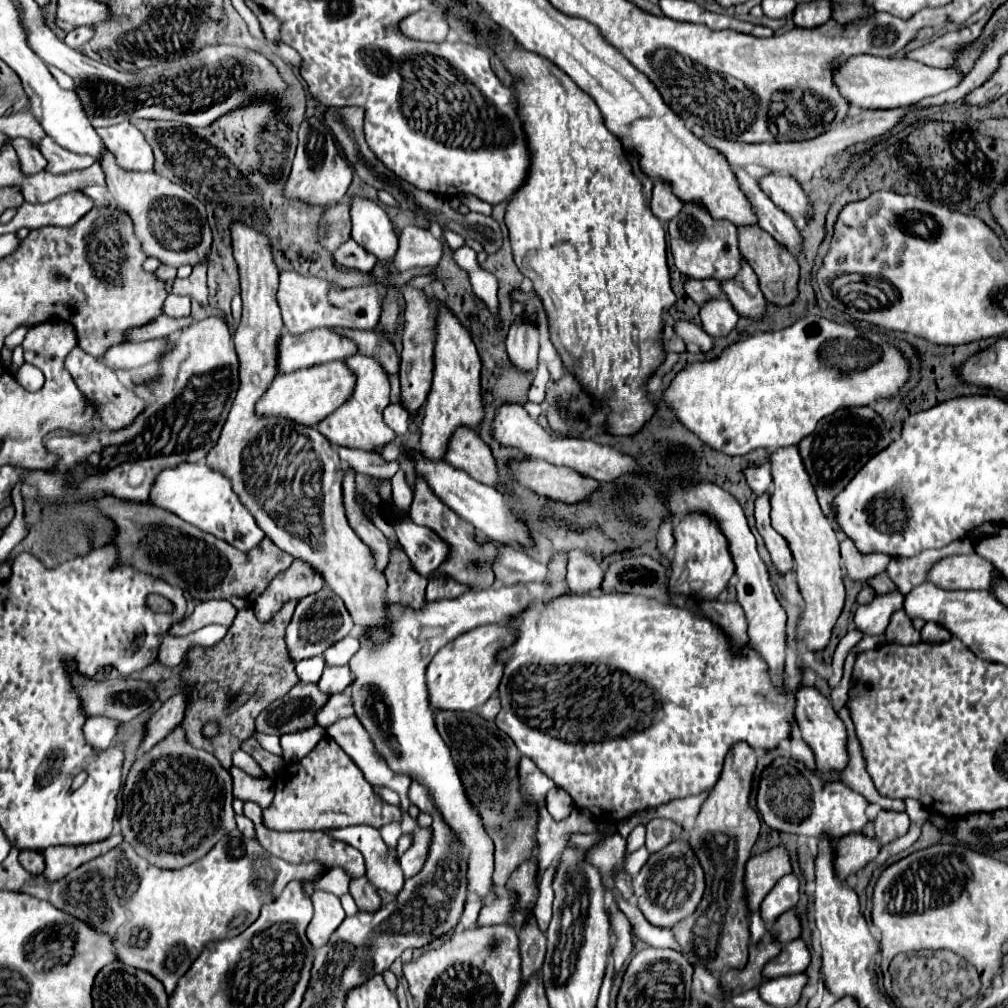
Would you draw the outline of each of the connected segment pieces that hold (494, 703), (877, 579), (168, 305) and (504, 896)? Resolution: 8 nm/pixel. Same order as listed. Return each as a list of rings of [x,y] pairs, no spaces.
[[[492,696],[492,698],[478,710],[478,714],[484,716],[484,718],[488,718],[488,720],[494,720],[498,712],[500,712],[500,698],[498,698],[498,696]]]
[[[880,572],[880,574],[876,574],[876,576],[872,576],[870,580],[868,580],[868,584],[876,590],[876,592],[890,592],[890,590],[896,590],[896,586],[894,586],[894,582],[888,578],[888,574],[886,572]]]
[[[170,294],[164,302],[164,314],[172,318],[182,318],[190,314],[190,298],[188,296],[176,296]]]
[[[503,889],[500,896],[496,896],[496,900],[492,900],[492,904],[482,906],[478,924],[492,926],[492,924],[509,922],[515,902],[515,895],[507,889]]]

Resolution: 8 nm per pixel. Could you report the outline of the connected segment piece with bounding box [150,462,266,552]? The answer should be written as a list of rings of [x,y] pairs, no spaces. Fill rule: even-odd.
[[[204,462],[200,464],[180,464],[176,468],[162,470],[154,482],[154,488],[150,492],[156,506],[180,516],[188,524],[214,534],[228,544],[232,544],[238,550],[252,550],[256,544],[260,544],[264,536],[264,530],[258,528],[254,516],[244,508],[240,498],[232,490],[232,482],[224,478],[218,470],[208,468]]]

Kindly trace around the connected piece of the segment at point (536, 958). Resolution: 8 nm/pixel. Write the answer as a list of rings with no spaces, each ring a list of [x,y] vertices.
[[[532,918],[532,924],[528,928],[518,930],[518,938],[522,944],[522,978],[524,982],[532,976],[532,972],[540,972],[544,954],[546,954],[546,936],[538,928],[536,918]]]

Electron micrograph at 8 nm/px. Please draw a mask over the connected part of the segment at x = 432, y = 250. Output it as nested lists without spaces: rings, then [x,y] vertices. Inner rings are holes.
[[[408,224],[400,234],[398,254],[394,256],[394,266],[404,272],[416,266],[436,266],[444,254],[444,244],[428,228],[418,224]]]

